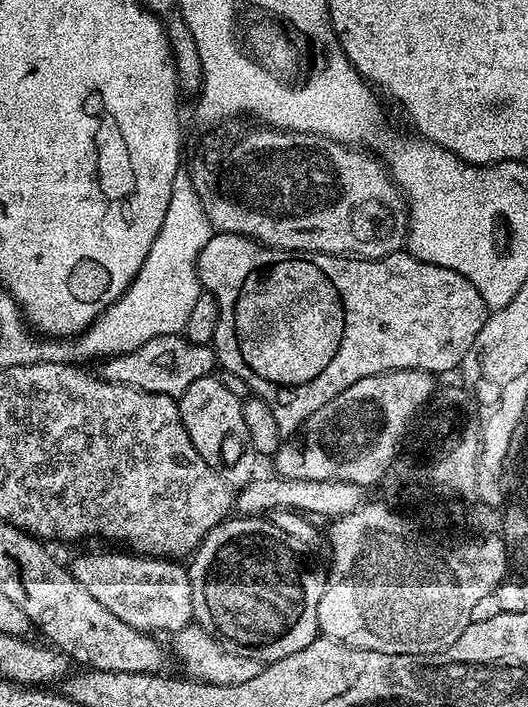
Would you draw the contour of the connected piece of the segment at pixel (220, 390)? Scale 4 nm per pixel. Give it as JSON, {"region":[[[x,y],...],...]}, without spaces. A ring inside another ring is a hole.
{"region":[[[215,375],[198,378],[179,397],[180,417],[194,442],[194,450],[206,458],[206,462],[230,486],[243,486],[257,475],[258,457],[254,442],[250,442],[250,430],[246,430],[246,418],[242,418],[244,400],[236,397]]]}

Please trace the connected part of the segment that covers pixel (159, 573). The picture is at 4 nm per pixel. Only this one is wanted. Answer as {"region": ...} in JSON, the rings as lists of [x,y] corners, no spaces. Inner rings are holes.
{"region":[[[116,550],[120,552],[84,552],[81,556],[76,556],[70,563],[70,571],[74,578],[78,578],[78,582],[82,587],[93,596],[97,602],[102,602],[102,606],[106,606],[106,610],[110,610],[110,614],[114,614],[118,618],[122,618],[122,622],[126,622],[132,628],[138,628],[141,632],[149,634],[161,634],[160,632],[172,632],[171,634],[179,634],[187,624],[193,623],[192,614],[192,587],[190,586],[190,578],[188,577],[188,569],[183,563],[158,556],[142,556],[133,554],[128,550]]]}

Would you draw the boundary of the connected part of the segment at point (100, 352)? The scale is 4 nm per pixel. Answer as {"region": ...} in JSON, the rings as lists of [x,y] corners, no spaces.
{"region":[[[188,174],[177,176],[170,194],[170,206],[166,206],[166,218],[162,220],[162,230],[158,230],[158,238],[154,238],[154,246],[150,246],[150,254],[146,254],[140,272],[116,303],[69,343],[72,345],[68,348],[67,359],[88,362],[84,360],[92,360],[95,356],[123,356],[125,352],[138,350],[138,346],[150,342],[150,338],[183,333],[190,310],[194,310],[194,302],[198,302],[202,291],[196,263],[202,246],[206,246],[213,231],[193,177]]]}

